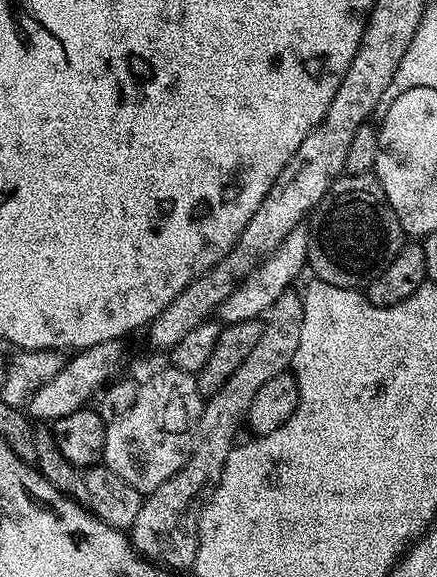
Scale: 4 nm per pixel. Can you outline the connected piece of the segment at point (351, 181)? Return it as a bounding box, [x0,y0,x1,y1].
[306,173,404,289]

